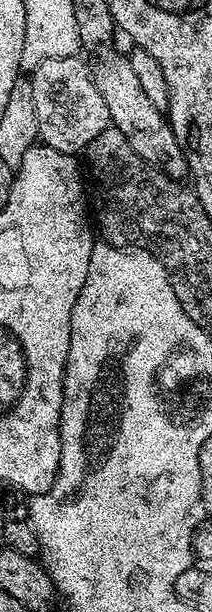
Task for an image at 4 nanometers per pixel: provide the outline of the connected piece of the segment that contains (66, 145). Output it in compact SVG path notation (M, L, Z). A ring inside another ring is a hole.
M71 55L42 61L37 67L31 68L30 82L34 99L36 135L43 146L69 153L80 153L86 145L90 145L90 141L94 141L94 137L98 137L98 133L102 133L109 127L108 111L104 108L104 102L96 88L96 81L92 78L89 64L87 62L84 64L80 57Z

